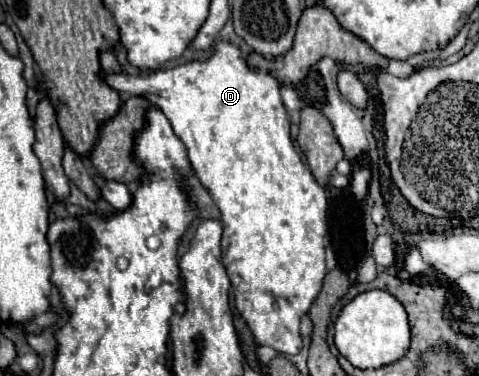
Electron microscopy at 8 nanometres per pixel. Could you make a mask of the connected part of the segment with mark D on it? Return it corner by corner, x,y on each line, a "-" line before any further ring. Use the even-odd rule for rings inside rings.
218,40
212,56
204,60
192,60
140,76
128,72
110,74
104,70
100,76
116,92
142,96
164,112
174,134
186,144
196,176
210,190
212,200
222,212
222,262
232,286
246,284
248,288
236,292
236,308
248,322
258,344
282,354
298,354
302,350
300,316
310,310
326,276
324,234
328,230
328,198
326,188
318,184
292,144
288,112
280,98
280,82
268,70
250,68
242,58
240,46
228,40

